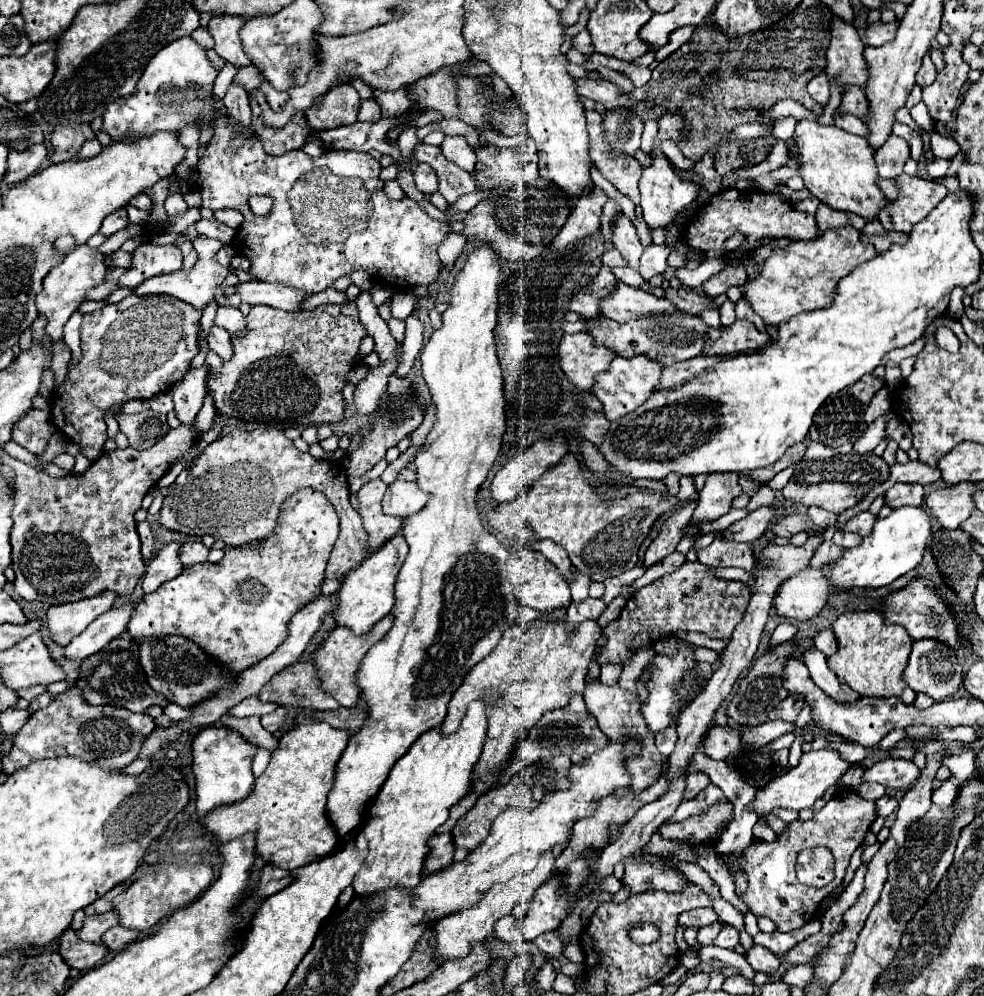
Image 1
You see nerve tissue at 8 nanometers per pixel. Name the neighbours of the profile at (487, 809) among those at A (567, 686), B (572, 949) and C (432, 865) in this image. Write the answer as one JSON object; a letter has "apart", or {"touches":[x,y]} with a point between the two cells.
{"A":{"touches":[484,791]},"B":"apart","C":{"touches":[452,841]}}

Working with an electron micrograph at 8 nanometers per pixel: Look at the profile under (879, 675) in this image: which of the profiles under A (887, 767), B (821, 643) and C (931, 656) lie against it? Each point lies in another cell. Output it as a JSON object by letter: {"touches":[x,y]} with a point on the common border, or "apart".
{"A":"apart","B":{"touches":[837,643]},"C":{"touches":[905,668]}}

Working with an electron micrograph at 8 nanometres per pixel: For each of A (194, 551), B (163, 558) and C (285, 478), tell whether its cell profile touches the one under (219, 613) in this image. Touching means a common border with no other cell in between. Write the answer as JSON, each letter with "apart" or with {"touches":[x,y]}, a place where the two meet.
{"A":{"touches":[195,564]},"B":{"touches":[165,582]},"C":{"touches":[330,504]}}

